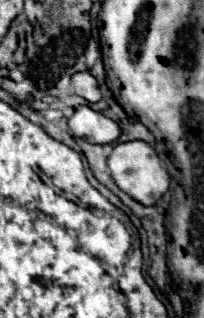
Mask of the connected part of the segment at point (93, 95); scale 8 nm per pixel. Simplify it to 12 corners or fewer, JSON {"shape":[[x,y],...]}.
{"shape":[[76,72],[72,88],[88,102],[102,98],[98,82],[90,72]]}

